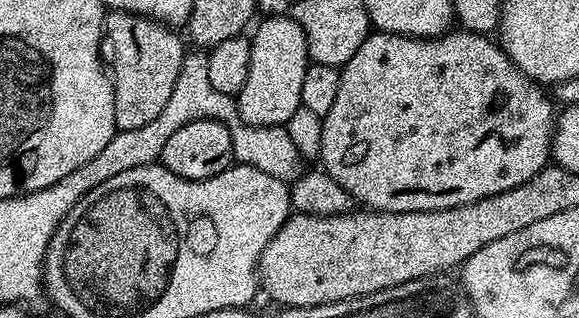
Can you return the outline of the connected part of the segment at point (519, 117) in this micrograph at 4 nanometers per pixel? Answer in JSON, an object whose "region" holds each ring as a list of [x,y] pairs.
{"region":[[[463,28],[449,29],[448,33],[439,38],[412,38],[408,34],[372,32],[358,48],[358,52],[354,52],[354,56],[350,56],[348,63],[340,70],[338,97],[323,119],[319,161],[324,173],[334,176],[334,180],[338,180],[338,184],[342,184],[342,188],[346,188],[346,192],[357,203],[365,202],[360,204],[369,211],[426,212],[474,204],[486,196],[494,196],[510,188],[518,188],[518,184],[526,184],[526,180],[538,176],[538,172],[549,165],[558,114],[555,109],[552,111],[553,99],[549,95],[548,99],[544,90],[541,83],[526,76],[526,72],[522,72],[522,68],[518,68],[514,60],[510,60],[510,56],[506,56],[501,46],[487,34],[475,34]]]}

